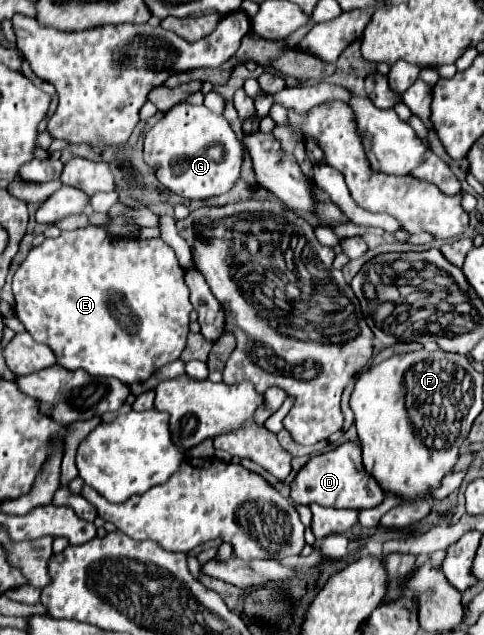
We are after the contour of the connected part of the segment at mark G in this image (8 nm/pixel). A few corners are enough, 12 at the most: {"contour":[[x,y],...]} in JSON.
{"contour":[[178,103],[144,161],[188,199],[230,191],[244,149],[222,115]]}

